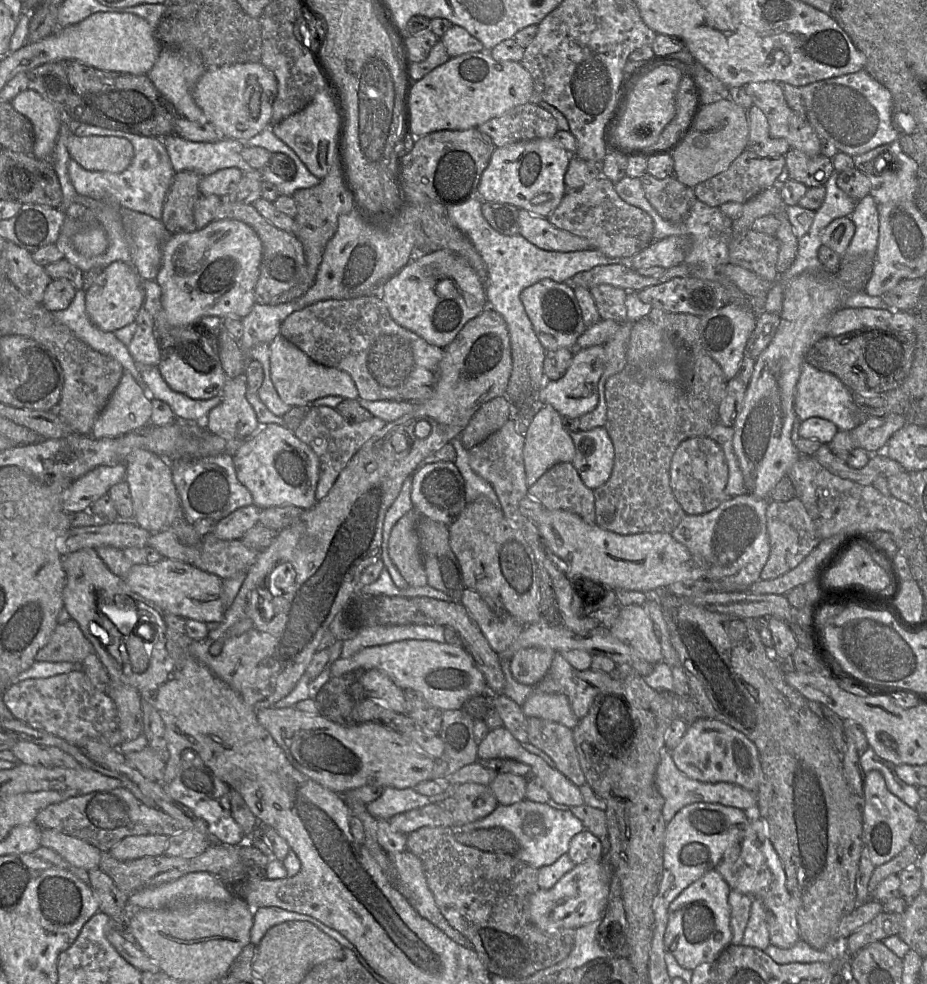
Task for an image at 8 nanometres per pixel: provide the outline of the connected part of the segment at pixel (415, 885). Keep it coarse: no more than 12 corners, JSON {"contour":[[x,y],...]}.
{"contour":[[407,849],[388,855],[396,889],[415,911],[455,943],[466,937],[441,914],[421,860]]}

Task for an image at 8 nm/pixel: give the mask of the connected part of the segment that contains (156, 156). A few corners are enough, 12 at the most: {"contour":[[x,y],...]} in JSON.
{"contour":[[79,122],[70,132],[122,137],[121,173],[71,158],[77,194],[161,218],[176,172],[160,138]]}

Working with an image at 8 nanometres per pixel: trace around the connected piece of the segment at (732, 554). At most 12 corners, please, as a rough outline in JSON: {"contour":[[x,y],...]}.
{"contour":[[733,426],[722,449],[733,497],[686,514],[671,536],[707,564],[716,591],[760,580],[770,544],[768,499],[748,494]]}

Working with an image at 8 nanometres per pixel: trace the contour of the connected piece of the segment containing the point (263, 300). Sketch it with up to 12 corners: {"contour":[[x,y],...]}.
{"contour":[[221,198],[214,220],[250,226],[262,244],[255,303],[305,281],[294,233],[268,222],[252,204]]}

